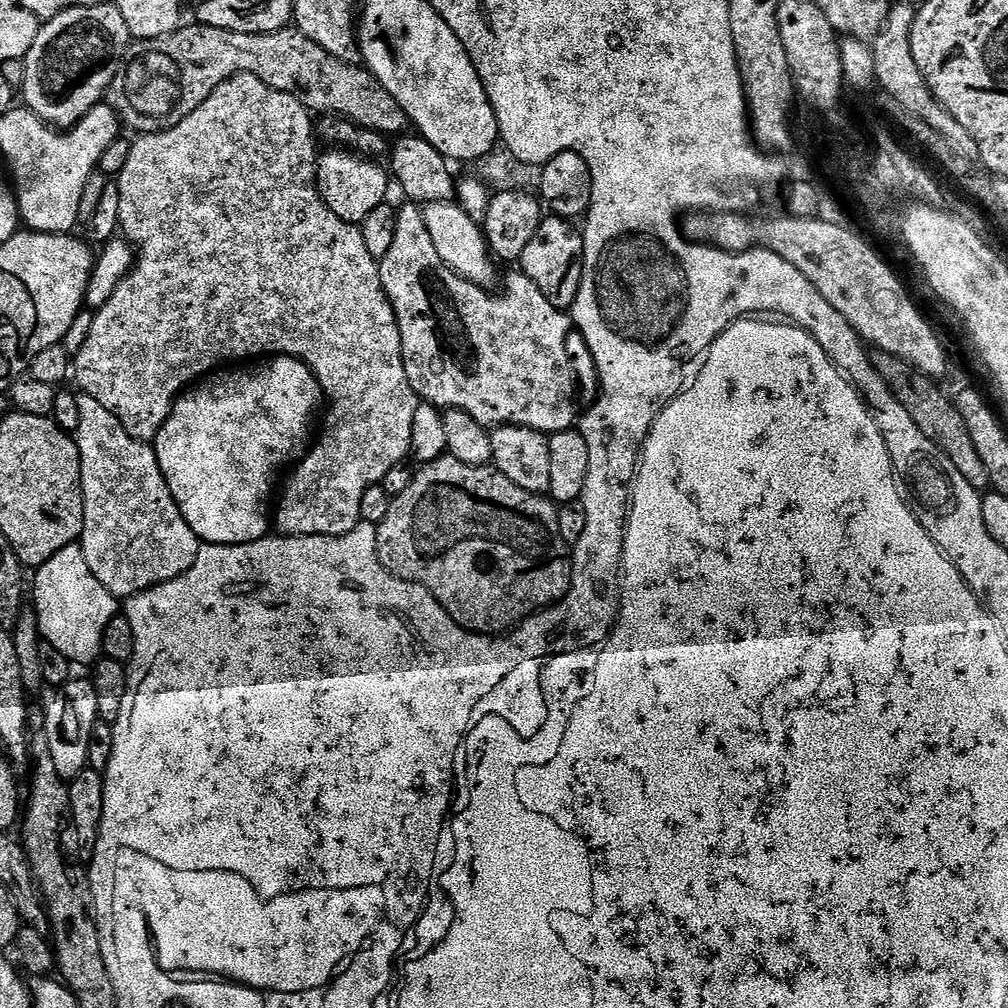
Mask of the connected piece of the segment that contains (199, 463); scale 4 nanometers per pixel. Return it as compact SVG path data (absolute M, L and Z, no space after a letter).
M273 356L271 358L265 359L263 362L249 363L245 368L248 368L245 370L245 372L228 372L232 370L217 371L215 374L209 375L207 378L201 379L199 383L197 383L195 386L189 387L187 391L185 391L183 395L181 395L179 399L177 399L176 403L172 405L172 412L166 418L166 422L164 423L164 425L161 426L160 432L156 435L156 439L154 441L156 457L158 458L158 466L160 467L160 469L162 470L162 474L166 478L170 494L172 495L172 497L174 497L174 499L176 499L176 504L180 508L180 513L183 514L183 516L186 518L186 522L190 526L190 530L194 530L194 534L196 536L199 536L204 544L249 544L250 542L258 542L259 540L263 540L265 536L269 535L270 505L273 503L274 500L274 492L272 496L272 483L275 482L276 475L278 475L284 467L286 467L285 469L287 469L289 466L295 465L297 461L299 461L301 457L303 457L304 453L308 451L310 447L310 437L313 435L311 428L312 415L315 414L316 407L318 407L319 404L322 404L322 393L320 390L320 383L316 380L316 376L313 374L313 372L311 372L310 369L308 369L304 365L304 363L301 360L296 360L293 356Z

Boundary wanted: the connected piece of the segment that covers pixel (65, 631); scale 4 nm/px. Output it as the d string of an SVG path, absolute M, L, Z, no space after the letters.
M77 543L52 555L34 576L34 611L43 641L75 665L95 663L102 654L102 634L106 625L118 614L117 597L112 596L91 573Z

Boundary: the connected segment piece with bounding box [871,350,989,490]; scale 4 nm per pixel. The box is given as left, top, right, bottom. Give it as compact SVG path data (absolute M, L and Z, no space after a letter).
M879 350L873 351L871 357L872 365L878 370L878 374L884 379L886 386L890 386L890 390L898 398L898 402L902 402L902 406L906 406L906 410L909 412L910 418L914 418L918 430L922 430L922 434L926 434L926 438L930 438L930 442L937 444L952 459L954 466L958 466L962 478L966 478L966 482L970 482L970 486L974 486L978 490L987 489L989 482L986 465L982 462L982 458L978 458L978 450L974 450L974 438L970 438L970 430L966 430L966 422L960 411L956 409L955 399L951 395L947 396L936 385L939 383L933 377L925 376L914 365L907 364L902 358Z

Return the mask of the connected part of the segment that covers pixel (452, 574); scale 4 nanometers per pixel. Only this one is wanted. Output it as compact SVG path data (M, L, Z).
M447 454L423 465L419 471L413 475L412 481L406 486L406 490L402 490L402 494L391 497L386 518L376 525L376 553L387 572L403 580L421 584L423 588L430 590L430 594L434 594L434 598L438 598L440 605L447 610L450 618L454 618L454 622L458 622L458 626L468 632L481 634L507 634L523 624L529 616L535 616L551 604L557 604L568 593L572 581L570 546L562 540L558 528L557 505L547 495L522 490L522 486L514 486L514 482L510 482L510 478L506 478L506 474L499 472L495 466L466 466L466 462L458 462L458 458Z

